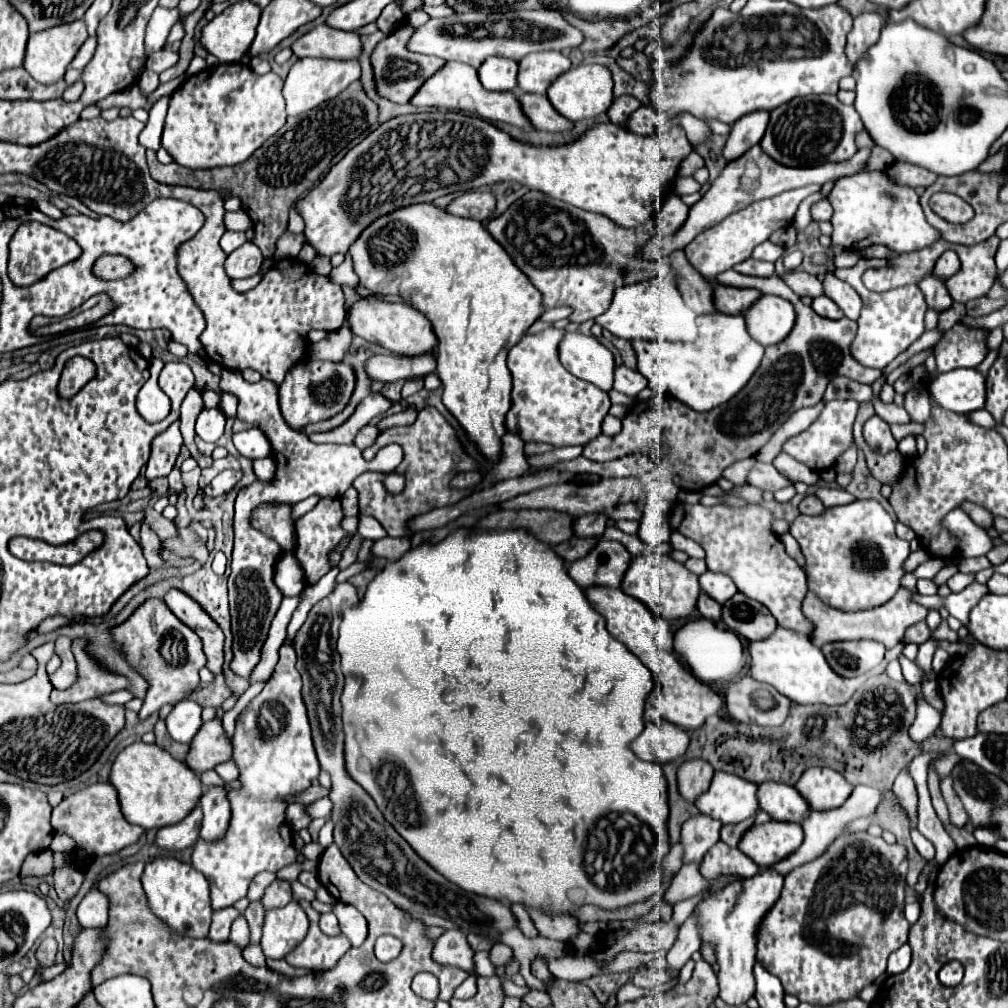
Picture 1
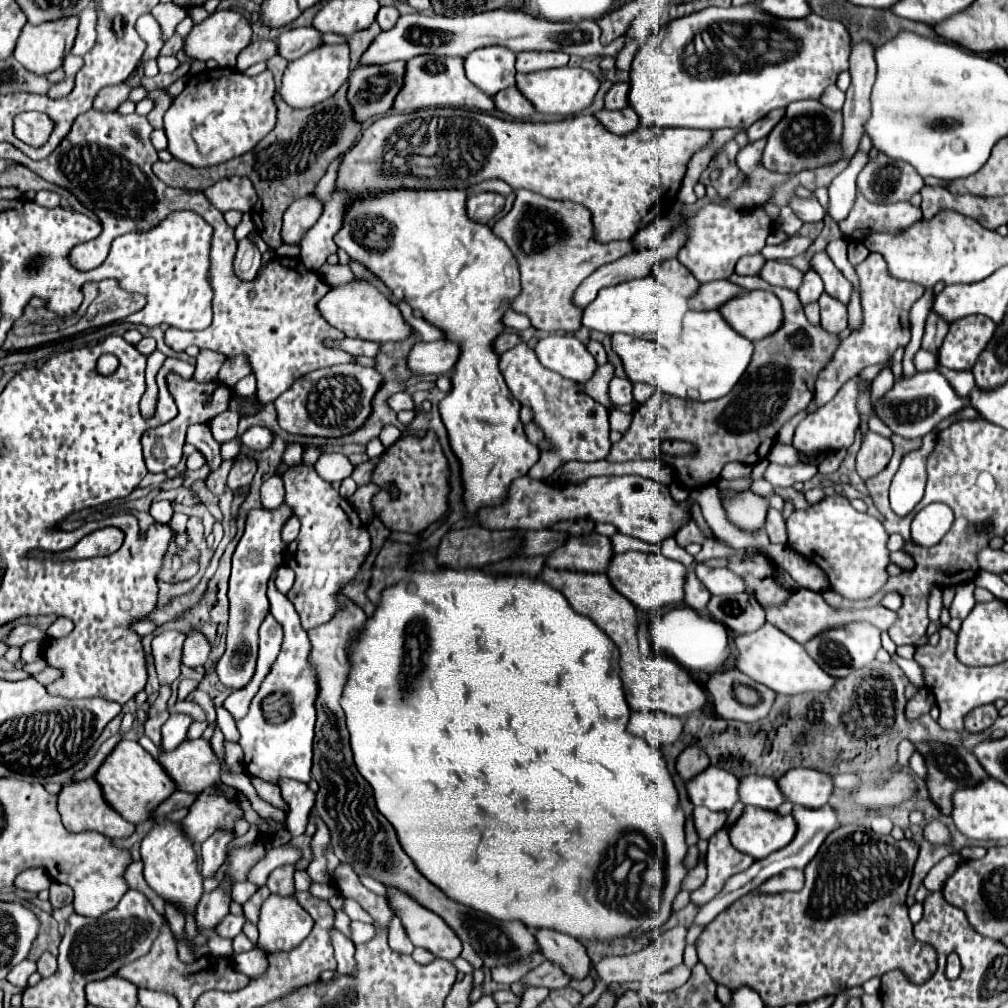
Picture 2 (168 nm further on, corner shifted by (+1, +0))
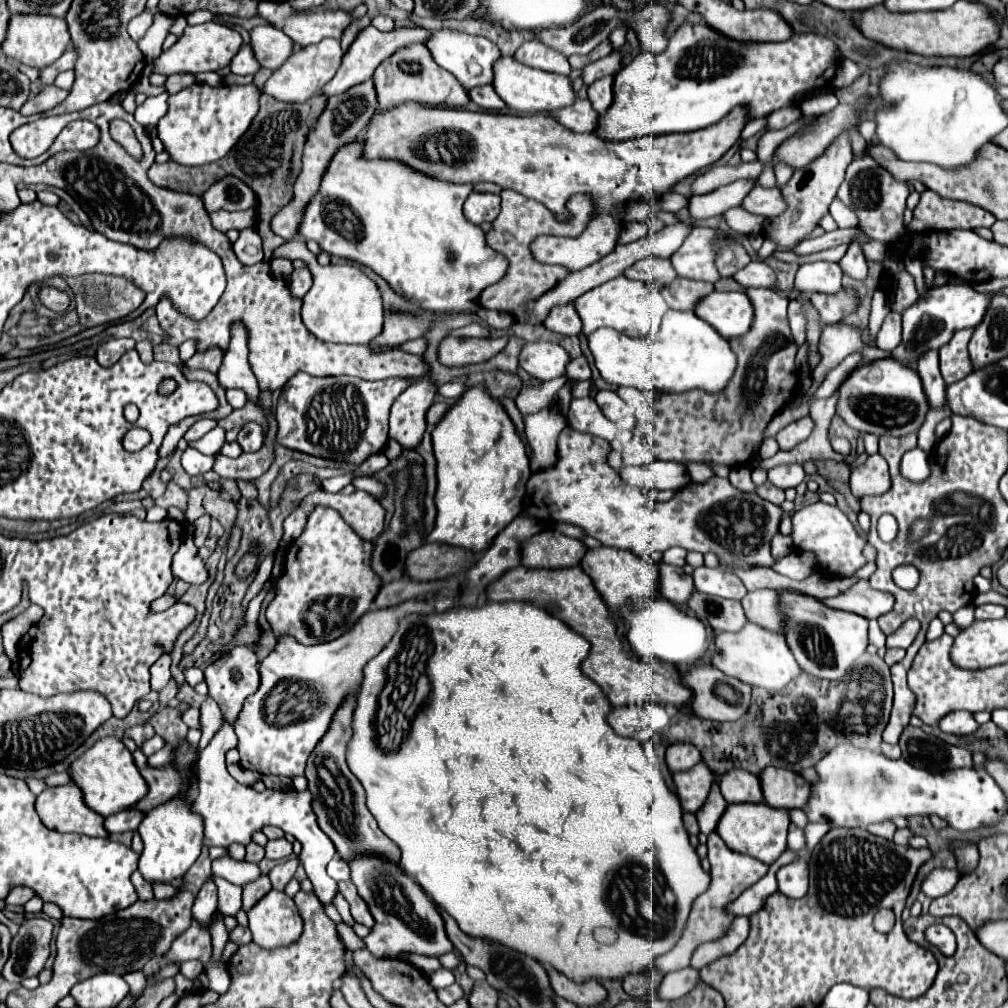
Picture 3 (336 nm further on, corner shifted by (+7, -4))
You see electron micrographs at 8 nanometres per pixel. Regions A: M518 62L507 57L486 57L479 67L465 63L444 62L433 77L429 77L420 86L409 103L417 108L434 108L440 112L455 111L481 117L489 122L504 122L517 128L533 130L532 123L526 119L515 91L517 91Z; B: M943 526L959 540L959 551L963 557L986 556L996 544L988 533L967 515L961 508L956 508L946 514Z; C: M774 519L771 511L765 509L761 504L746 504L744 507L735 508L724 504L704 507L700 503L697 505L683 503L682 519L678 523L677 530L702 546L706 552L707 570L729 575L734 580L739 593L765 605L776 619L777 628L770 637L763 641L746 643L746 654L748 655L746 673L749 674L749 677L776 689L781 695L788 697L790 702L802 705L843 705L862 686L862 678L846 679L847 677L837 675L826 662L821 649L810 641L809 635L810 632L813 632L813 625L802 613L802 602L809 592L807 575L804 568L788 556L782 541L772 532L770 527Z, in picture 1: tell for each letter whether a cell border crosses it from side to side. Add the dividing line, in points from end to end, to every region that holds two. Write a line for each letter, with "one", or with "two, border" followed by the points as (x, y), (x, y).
A: two, border (477, 68), (477, 78), (485, 88), (497, 91), (512, 90), (514, 92)
B: one
C: two, border (777, 626), (798, 630), (808, 636)

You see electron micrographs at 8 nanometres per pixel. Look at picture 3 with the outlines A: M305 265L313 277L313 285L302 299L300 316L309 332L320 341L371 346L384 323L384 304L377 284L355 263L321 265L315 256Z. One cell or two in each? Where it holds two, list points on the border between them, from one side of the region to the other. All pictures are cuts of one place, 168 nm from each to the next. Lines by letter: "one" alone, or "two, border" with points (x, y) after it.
A: one

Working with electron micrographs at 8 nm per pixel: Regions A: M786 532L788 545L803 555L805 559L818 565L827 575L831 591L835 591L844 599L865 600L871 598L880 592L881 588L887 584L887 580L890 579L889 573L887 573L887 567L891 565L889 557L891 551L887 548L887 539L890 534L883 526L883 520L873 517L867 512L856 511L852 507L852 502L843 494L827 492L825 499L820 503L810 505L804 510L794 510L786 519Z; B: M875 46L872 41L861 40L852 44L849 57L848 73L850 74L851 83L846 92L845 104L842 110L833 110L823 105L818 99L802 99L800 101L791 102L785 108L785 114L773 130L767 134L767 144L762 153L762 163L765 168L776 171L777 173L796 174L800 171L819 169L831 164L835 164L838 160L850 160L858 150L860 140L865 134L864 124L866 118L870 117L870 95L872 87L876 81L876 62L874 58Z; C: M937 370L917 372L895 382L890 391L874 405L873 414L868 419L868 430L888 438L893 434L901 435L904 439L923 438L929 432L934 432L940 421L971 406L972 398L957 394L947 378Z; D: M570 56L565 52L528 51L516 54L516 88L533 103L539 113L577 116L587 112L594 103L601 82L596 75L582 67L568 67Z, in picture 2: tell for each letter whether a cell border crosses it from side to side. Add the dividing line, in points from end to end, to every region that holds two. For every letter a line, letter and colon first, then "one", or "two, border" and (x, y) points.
A: one
B: two, border (842, 110), (842, 134), (841, 158)
C: two, border (873, 414), (876, 414), (894, 433)
D: two, border (566, 66), (546, 68), (527, 73), (516, 72)

